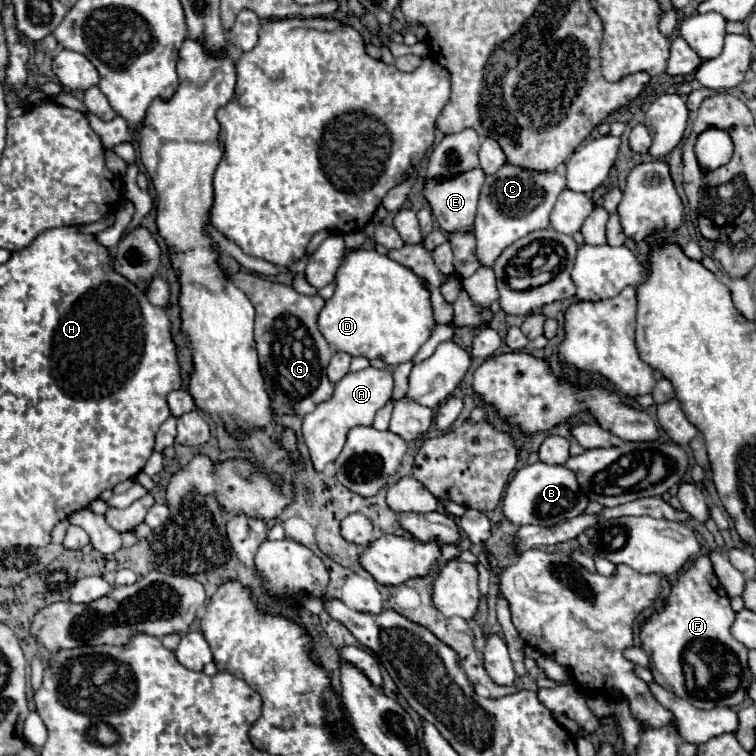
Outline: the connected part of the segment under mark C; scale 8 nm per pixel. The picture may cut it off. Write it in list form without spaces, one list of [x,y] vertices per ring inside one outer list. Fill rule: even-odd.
[[[504,163],[494,175],[486,177],[480,193],[474,237],[476,255],[482,265],[494,265],[498,255],[514,241],[536,229],[550,227],[550,211],[558,195],[566,189],[566,177],[560,171],[530,171],[512,163]]]

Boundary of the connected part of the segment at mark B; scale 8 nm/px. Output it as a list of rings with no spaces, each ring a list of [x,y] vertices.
[[[534,463],[516,471],[504,497],[504,515],[518,525],[556,525],[566,519],[574,519],[582,515],[588,507],[588,497],[580,491],[576,481],[576,473],[566,465],[548,465]]]

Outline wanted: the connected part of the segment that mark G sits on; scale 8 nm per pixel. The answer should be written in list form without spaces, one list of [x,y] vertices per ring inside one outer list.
[[[240,271],[228,275],[228,281],[242,289],[256,309],[254,341],[274,413],[304,417],[316,409],[318,403],[328,401],[334,393],[334,385],[328,381],[326,367],[334,349],[318,329],[318,313],[324,307],[324,299],[320,295],[300,295],[292,287],[270,283],[266,277],[254,273]]]

